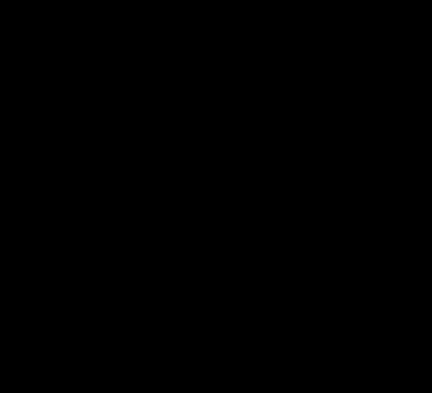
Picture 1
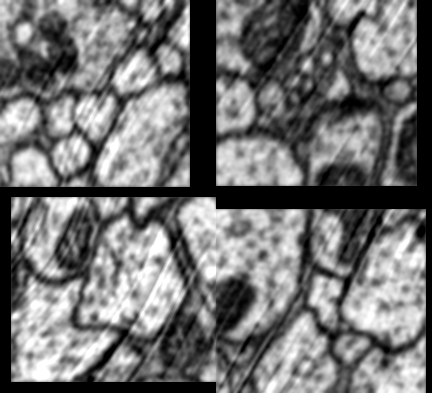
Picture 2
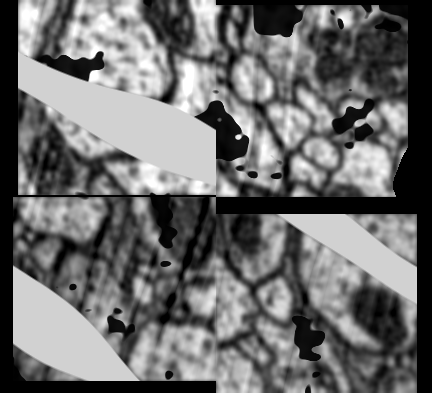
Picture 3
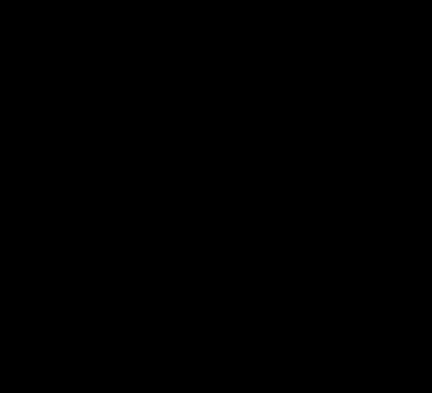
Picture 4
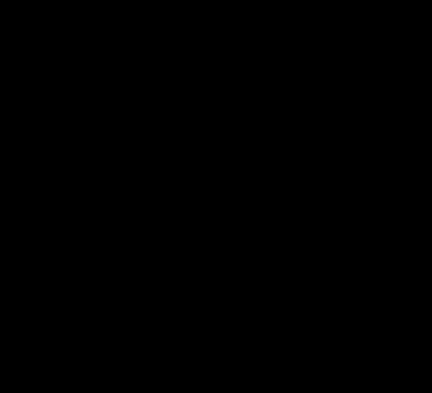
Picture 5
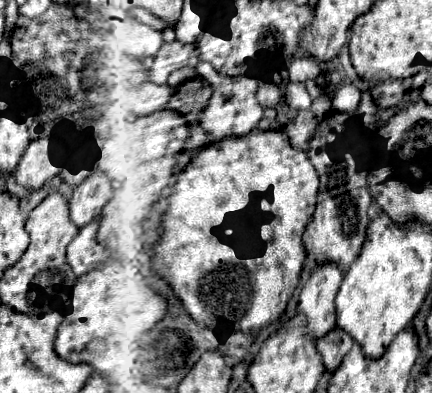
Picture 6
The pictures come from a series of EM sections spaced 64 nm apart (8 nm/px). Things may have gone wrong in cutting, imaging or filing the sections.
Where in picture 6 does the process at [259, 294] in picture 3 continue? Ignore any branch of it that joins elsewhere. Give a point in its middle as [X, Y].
[318, 298]

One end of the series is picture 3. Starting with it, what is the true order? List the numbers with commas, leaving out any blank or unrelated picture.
3, 2, 6

